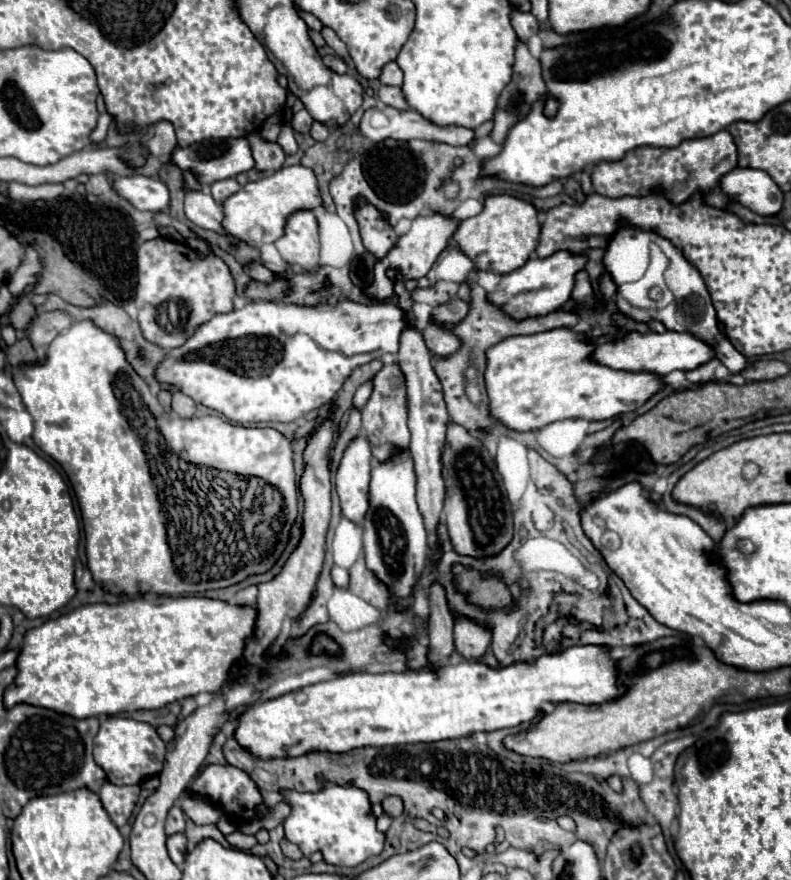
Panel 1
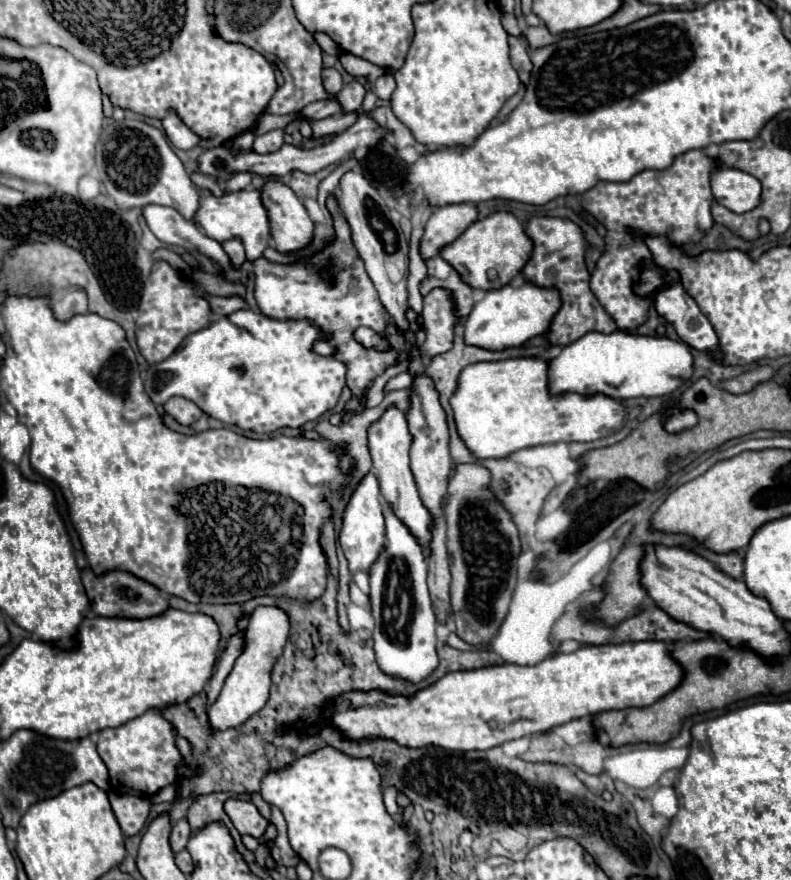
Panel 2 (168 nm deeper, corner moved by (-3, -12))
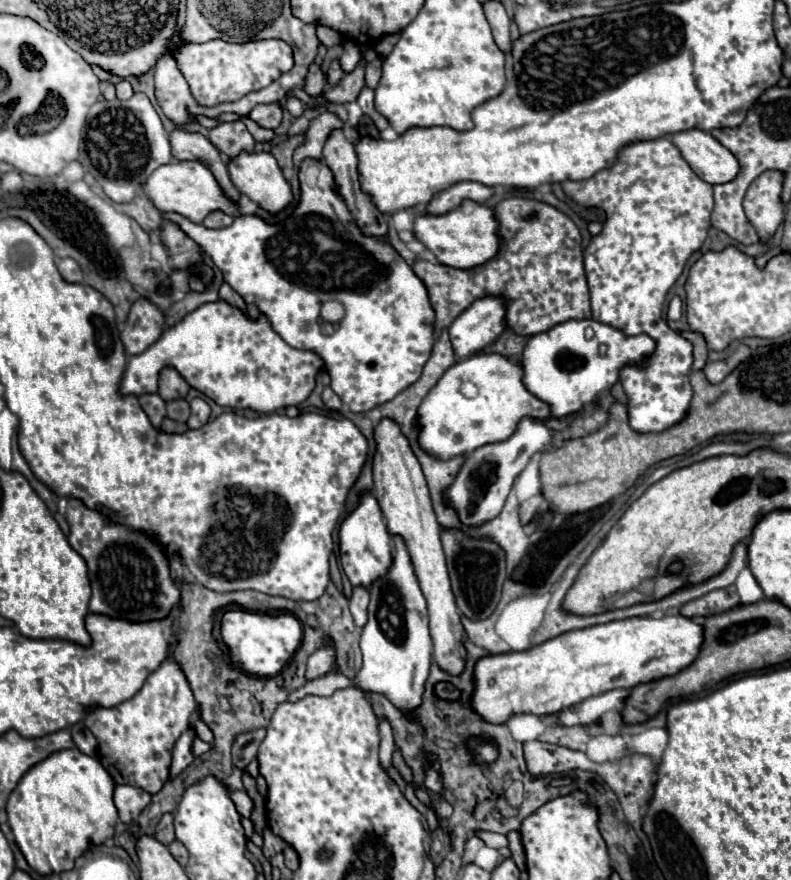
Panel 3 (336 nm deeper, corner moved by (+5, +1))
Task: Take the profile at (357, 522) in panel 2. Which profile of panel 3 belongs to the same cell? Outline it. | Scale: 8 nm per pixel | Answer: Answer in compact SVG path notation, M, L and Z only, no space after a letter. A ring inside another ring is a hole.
M368 493L362 495L360 505L342 521L338 537L340 537L340 561L344 567L344 573L348 575L350 583L354 587L362 585L368 589L378 577L384 577L388 573L388 569L392 567L394 545L386 531L382 511L372 495L368 495Z

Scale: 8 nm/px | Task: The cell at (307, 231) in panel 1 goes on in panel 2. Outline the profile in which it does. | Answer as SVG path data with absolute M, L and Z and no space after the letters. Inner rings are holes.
M268 182L262 188L262 202L268 210L272 242L278 252L292 254L310 246L314 222L296 194L282 182Z

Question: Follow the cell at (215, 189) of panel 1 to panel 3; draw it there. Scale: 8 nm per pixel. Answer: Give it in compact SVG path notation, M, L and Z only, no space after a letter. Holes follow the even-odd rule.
M232 121L232 123L220 123L208 131L208 139L228 157L236 157L240 149L254 151L256 141L246 129L242 121Z

